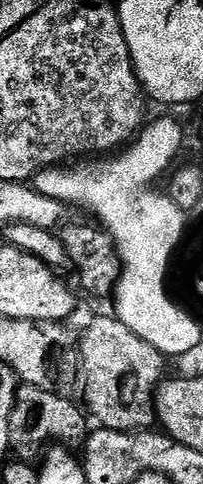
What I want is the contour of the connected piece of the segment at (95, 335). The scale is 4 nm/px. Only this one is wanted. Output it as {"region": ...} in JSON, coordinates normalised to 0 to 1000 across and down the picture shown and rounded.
{"region":[[[562,651],[478,655],[409,690],[399,686],[384,721],[404,833],[443,866],[473,878],[581,893],[675,895],[739,886],[768,874],[764,808],[813,777],[803,729],[734,715],[714,698],[655,690],[655,682]]]}

